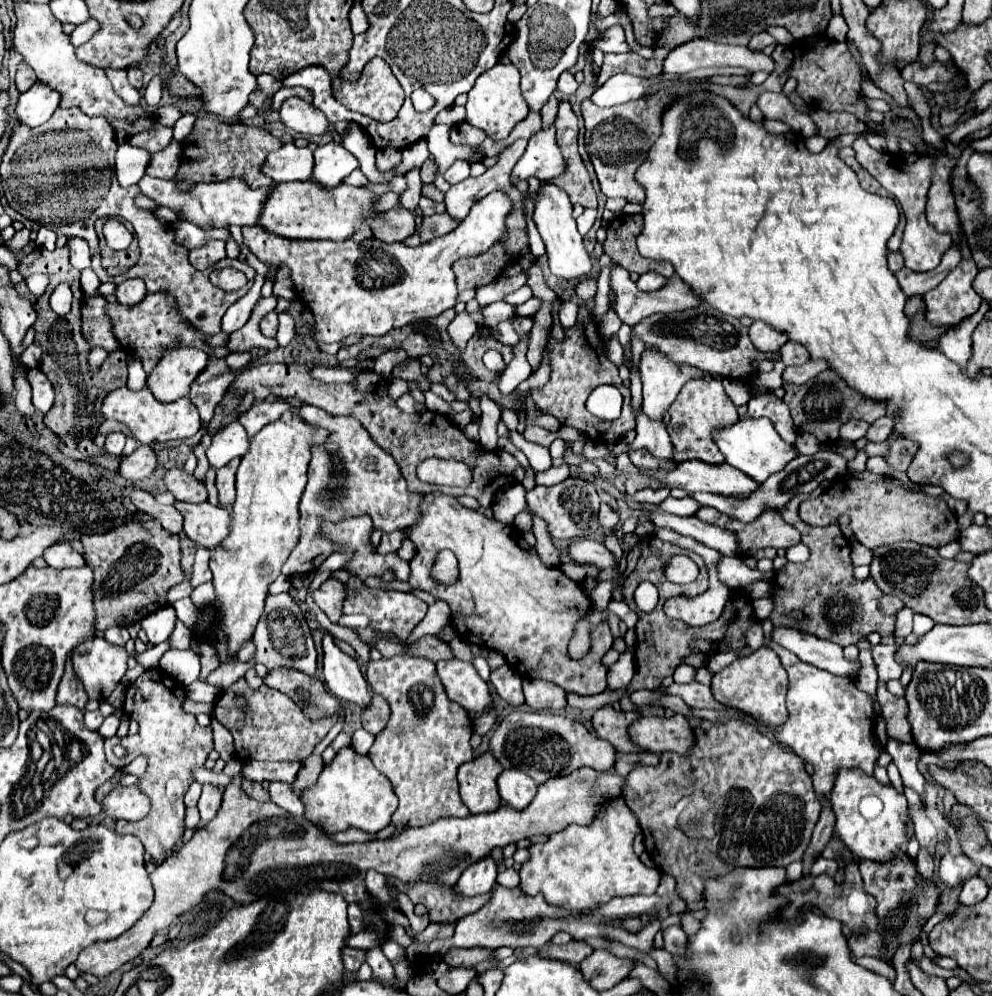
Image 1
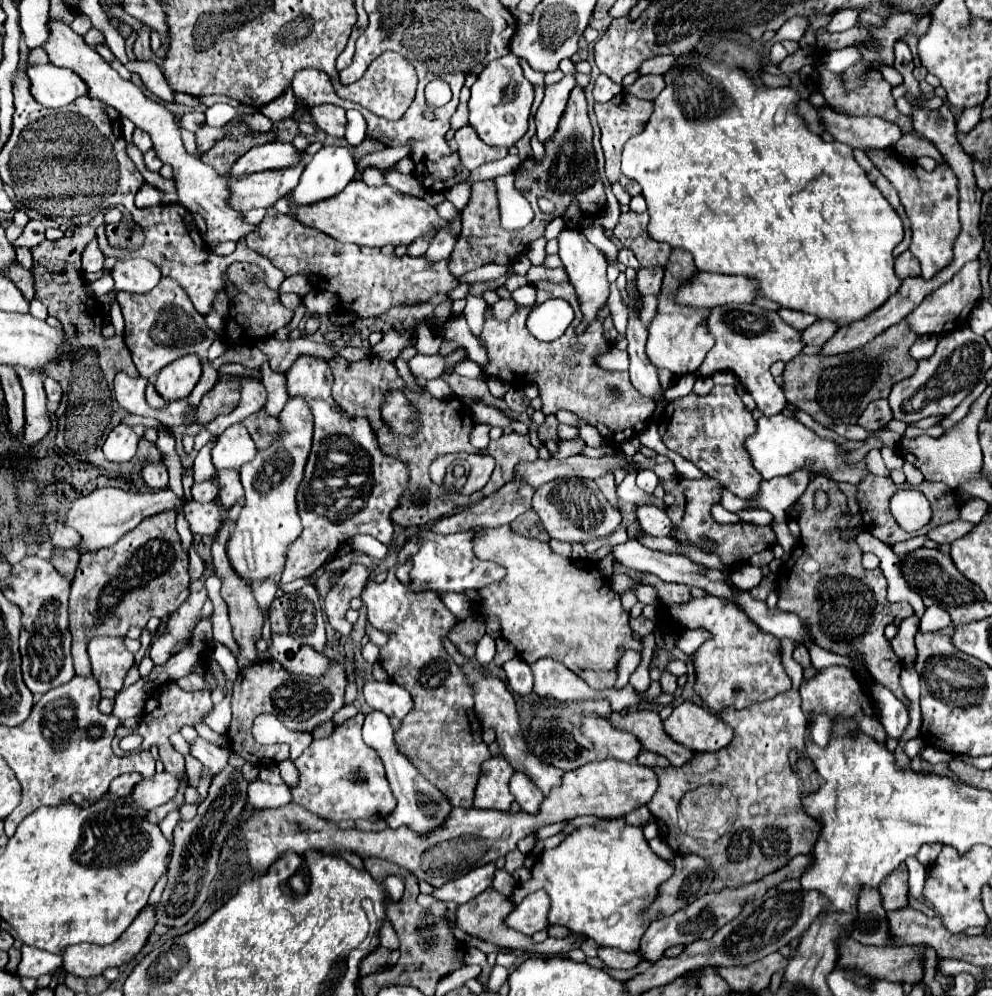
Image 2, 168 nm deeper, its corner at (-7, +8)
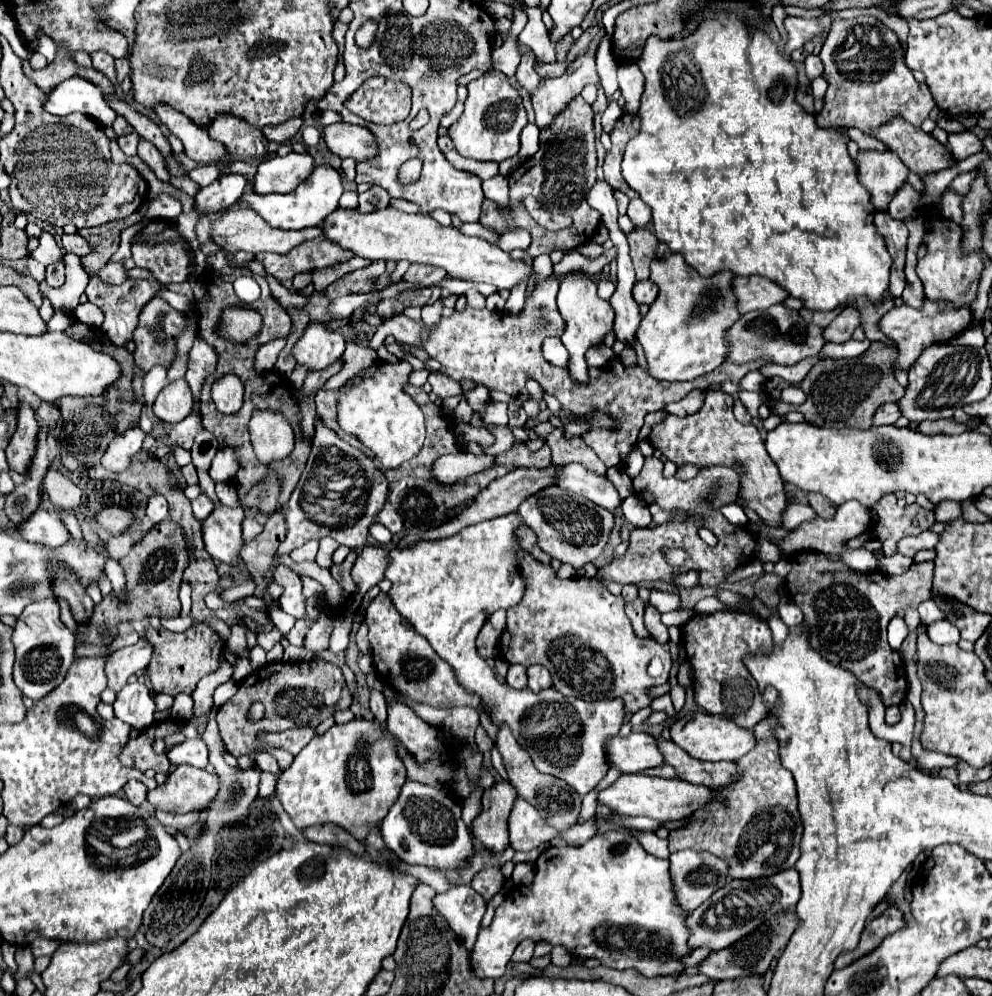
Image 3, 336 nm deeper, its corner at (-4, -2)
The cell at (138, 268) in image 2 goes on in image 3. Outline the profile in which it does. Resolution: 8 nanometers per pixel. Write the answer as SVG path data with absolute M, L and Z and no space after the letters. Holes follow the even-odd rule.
M106 263L98 273L96 273L102 281L112 283L112 285L122 285L128 279L128 271L124 269L122 263Z

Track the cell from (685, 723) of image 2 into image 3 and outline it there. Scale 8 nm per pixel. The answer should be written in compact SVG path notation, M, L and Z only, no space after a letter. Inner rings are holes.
M696 713L696 717L678 717L670 727L670 737L680 749L702 761L738 761L754 747L752 731L738 727L734 721L722 715L708 713Z

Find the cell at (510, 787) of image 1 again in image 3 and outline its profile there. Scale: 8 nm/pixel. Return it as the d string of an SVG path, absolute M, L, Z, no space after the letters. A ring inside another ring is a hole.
M518 797L510 813L510 845L516 851L530 851L554 837L558 837L558 831L542 821L538 809Z

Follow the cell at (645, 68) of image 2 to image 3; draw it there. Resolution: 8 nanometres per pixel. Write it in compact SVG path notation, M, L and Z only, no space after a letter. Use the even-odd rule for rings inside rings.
M636 63L632 65L622 65L618 69L618 83L620 83L620 91L622 97L626 99L626 107L624 113L636 113L638 111L638 103L640 103L640 95L644 89L644 75L638 69Z

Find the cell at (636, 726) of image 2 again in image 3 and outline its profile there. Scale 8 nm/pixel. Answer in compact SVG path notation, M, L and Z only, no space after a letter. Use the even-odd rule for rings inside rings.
M656 735L656 739L658 739L658 749L662 749L662 755L666 757L666 763L676 769L678 779L684 779L696 785L706 785L706 787L720 787L734 779L734 773L736 773L734 763L700 761L686 755L670 739L662 739L660 735Z

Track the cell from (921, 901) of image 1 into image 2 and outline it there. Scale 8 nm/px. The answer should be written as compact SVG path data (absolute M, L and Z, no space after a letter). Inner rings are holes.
M901 863L901 867L897 871L893 871L889 875L889 879L885 879L885 883L881 883L879 893L883 899L883 909L885 911L895 911L901 907L907 907L907 867L905 863Z

